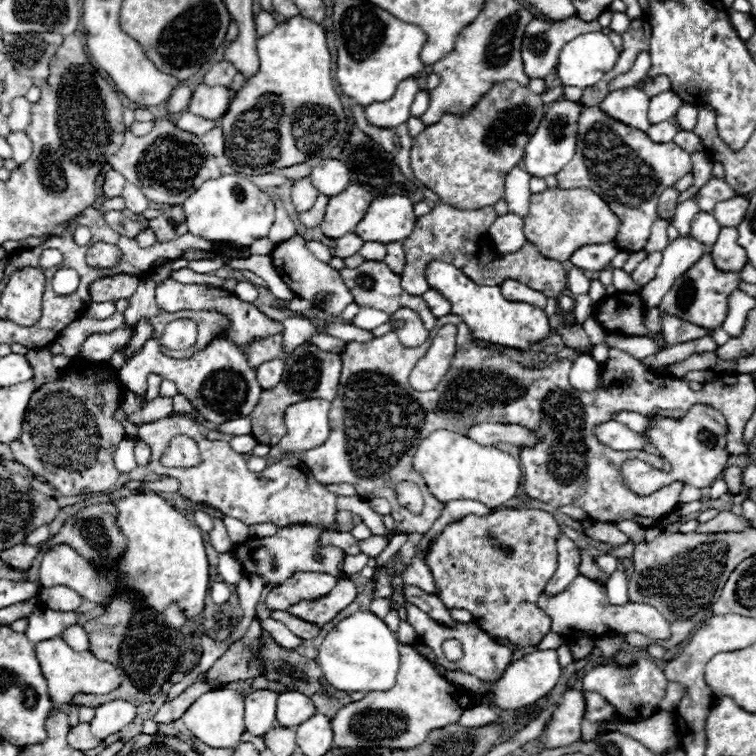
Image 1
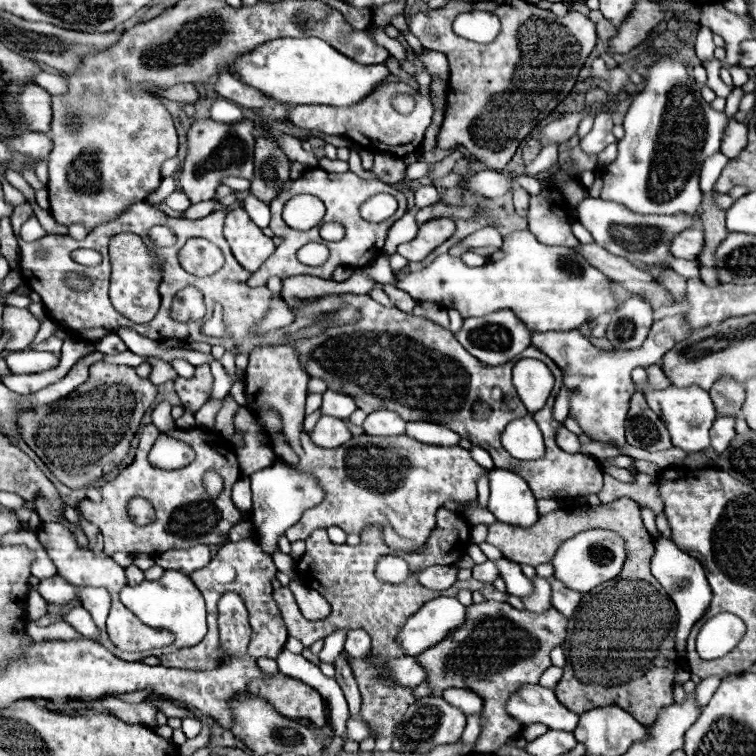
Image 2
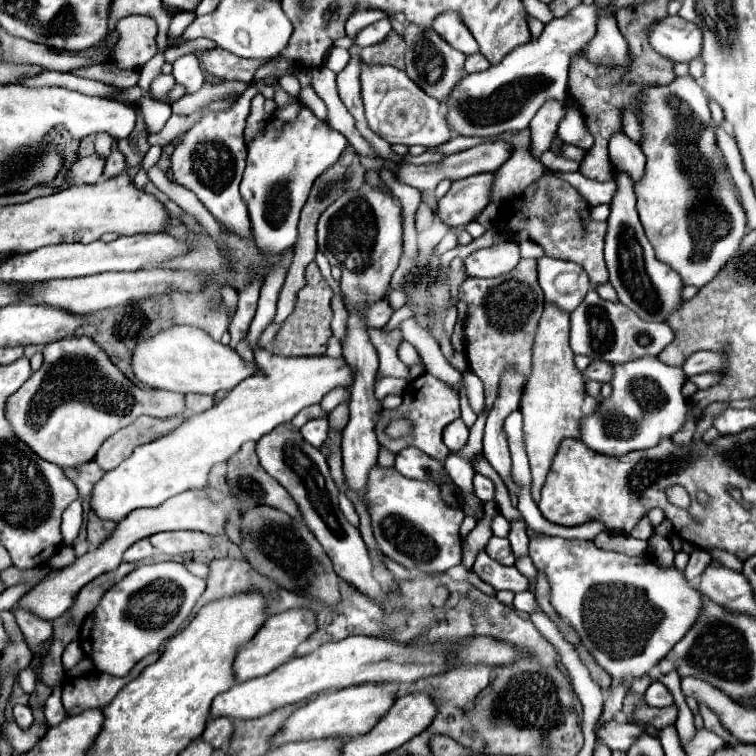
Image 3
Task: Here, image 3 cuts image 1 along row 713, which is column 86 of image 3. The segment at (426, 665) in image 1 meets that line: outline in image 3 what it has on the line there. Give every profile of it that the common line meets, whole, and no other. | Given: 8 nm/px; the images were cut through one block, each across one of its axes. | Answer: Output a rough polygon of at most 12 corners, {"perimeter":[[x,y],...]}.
{"perimeter":[[86,336],[44,348],[6,402],[18,440],[92,462],[138,416],[184,396],[132,384]]}

